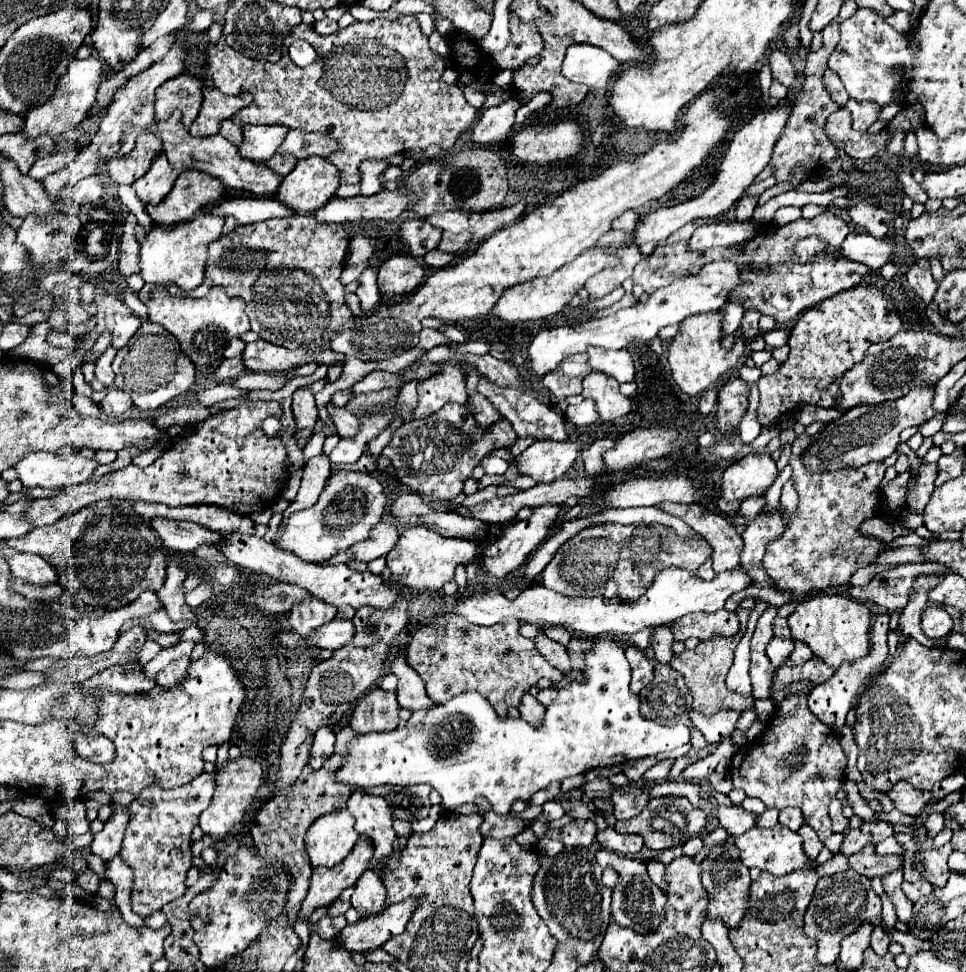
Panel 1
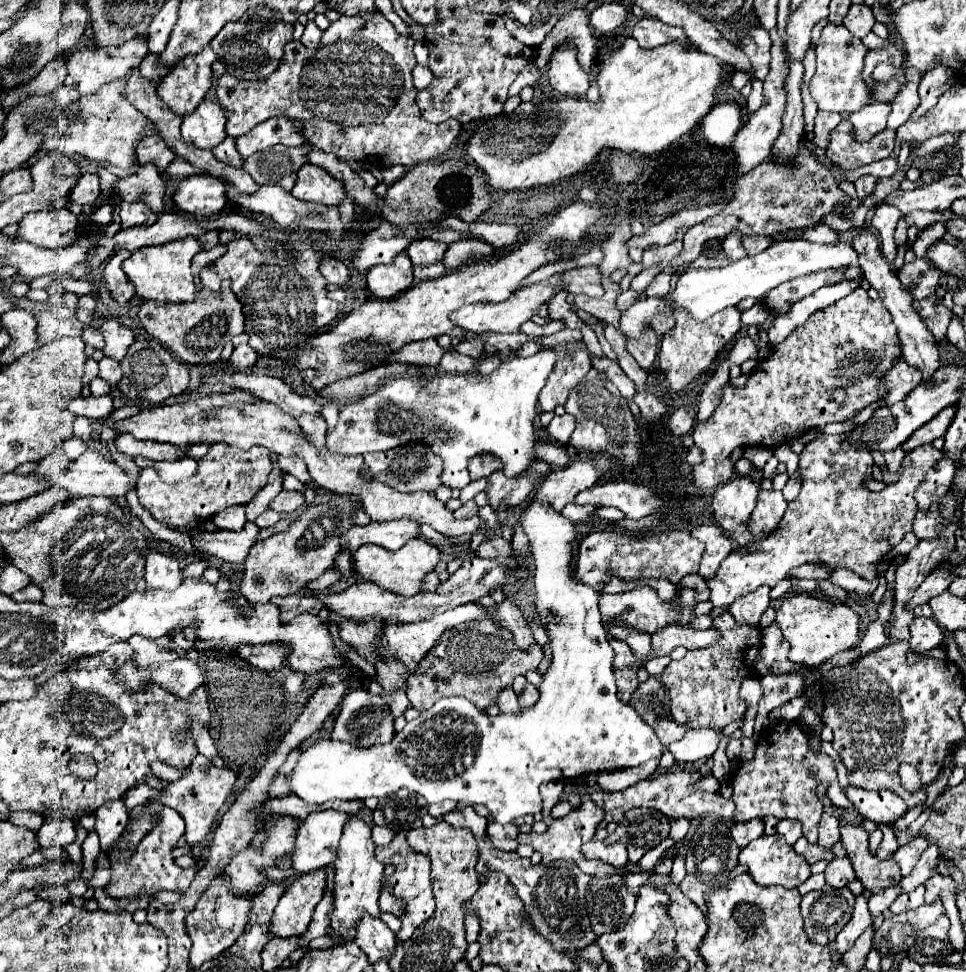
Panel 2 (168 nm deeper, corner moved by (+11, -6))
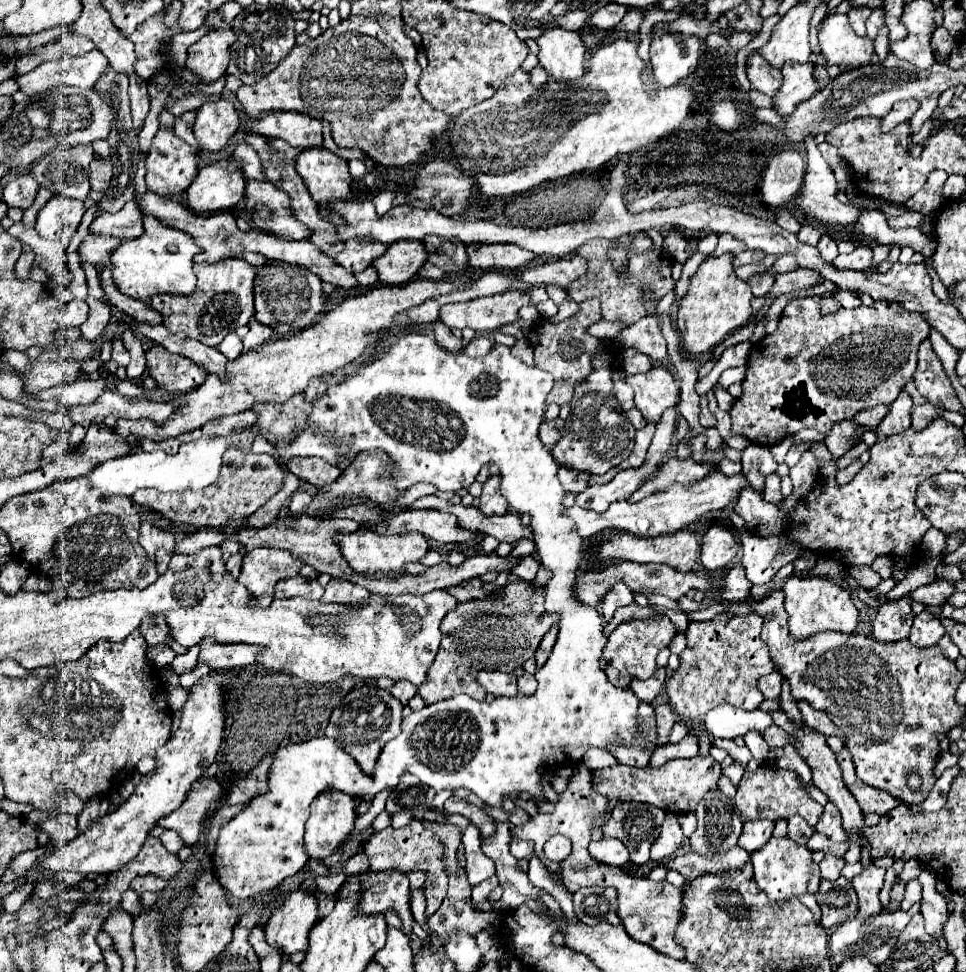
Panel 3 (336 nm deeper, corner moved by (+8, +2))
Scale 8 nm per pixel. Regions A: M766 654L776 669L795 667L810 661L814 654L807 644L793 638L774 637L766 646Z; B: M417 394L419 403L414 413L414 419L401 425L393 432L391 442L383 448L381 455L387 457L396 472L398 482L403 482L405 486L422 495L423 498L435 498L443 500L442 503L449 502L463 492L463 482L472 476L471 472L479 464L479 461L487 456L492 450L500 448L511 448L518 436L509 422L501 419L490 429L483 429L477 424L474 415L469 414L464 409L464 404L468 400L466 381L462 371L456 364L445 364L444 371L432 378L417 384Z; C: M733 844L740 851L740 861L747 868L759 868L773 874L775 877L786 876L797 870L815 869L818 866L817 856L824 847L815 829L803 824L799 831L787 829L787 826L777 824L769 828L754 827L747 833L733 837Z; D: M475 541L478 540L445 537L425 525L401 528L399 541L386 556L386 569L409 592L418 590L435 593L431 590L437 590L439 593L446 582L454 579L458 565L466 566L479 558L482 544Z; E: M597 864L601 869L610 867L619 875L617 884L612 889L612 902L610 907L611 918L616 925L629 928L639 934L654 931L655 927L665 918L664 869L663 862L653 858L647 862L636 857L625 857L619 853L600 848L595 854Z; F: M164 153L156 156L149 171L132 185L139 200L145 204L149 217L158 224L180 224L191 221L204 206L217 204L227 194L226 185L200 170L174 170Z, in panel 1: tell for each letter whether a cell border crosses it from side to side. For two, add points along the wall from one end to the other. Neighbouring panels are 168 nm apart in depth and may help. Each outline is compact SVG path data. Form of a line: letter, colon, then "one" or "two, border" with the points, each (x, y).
A: two, border (795, 641), (791, 653), (781, 665)
B: two, border (463, 405), (450, 402), (428, 415), (414, 419)
C: two, border (798, 831), (801, 836), (803, 851), (815, 860)
D: one
E: two, border (646, 862), (645, 868), (648, 877), (664, 888)
F: two, border (180, 171), (171, 189), (157, 204), (145, 205)

